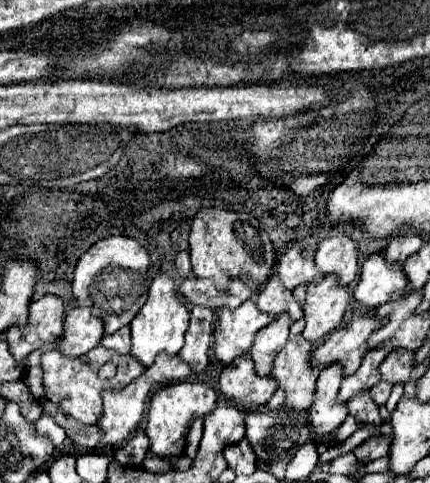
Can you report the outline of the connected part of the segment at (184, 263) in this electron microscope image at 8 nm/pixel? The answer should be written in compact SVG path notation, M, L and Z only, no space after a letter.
M188 251L178 253L178 257L176 257L176 269L178 269L178 273L182 277L190 275L190 255L188 255Z

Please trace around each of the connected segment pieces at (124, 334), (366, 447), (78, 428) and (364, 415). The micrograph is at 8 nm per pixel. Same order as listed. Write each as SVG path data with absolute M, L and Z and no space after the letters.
M122 327L120 331L116 331L114 335L106 335L102 341L100 341L100 345L104 345L106 349L112 349L112 351L116 351L116 353L120 353L120 355L126 355L126 353L130 353L130 327Z
M376 435L372 439L366 439L364 443L360 443L356 449L354 449L354 455L358 457L358 461L362 463L368 463L368 461L374 461L378 457L386 457L388 451L390 451L390 437L384 437L384 435Z
M42 401L42 409L48 411L48 415L52 415L56 419L56 423L66 431L66 435L78 443L78 445L84 445L88 449L94 449L96 443L100 441L102 433L96 425L82 425L80 421L76 421L74 417L68 417L64 413L58 411L58 405L54 405L52 401Z
M364 391L364 393L356 395L354 399L350 399L346 403L346 407L348 407L348 415L352 415L358 421L358 425L374 425L376 429L382 425L378 405L372 401L368 391Z

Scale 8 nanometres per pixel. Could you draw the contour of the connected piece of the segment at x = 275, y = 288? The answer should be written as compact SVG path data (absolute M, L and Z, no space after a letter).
M272 275L264 289L258 295L258 307L260 311L278 317L280 313L288 313L290 321L302 319L302 307L296 303L292 291L284 291L284 285L280 283L278 275Z

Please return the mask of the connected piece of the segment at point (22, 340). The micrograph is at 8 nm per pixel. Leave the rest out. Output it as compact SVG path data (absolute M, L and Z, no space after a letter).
M44 295L30 303L28 323L24 327L12 327L6 331L6 343L18 367L24 367L24 359L38 347L54 343L62 335L64 303L56 295Z

